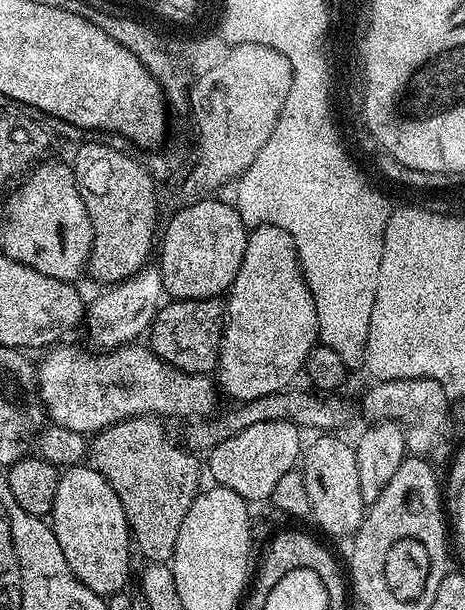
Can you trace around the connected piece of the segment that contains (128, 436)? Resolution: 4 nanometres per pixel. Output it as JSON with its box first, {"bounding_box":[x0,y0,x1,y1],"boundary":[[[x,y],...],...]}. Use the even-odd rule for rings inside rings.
{"bounding_box":[88,425,200,563],"boundary":[[[138,425],[125,429],[105,427],[97,432],[89,444],[88,459],[94,470],[116,489],[116,497],[120,497],[120,505],[124,505],[137,554],[139,551],[146,563],[170,563],[176,549],[176,537],[180,537],[180,525],[184,525],[184,517],[188,509],[192,509],[192,501],[200,490],[199,456],[181,446],[173,447],[169,437],[154,427],[134,426]]]}

